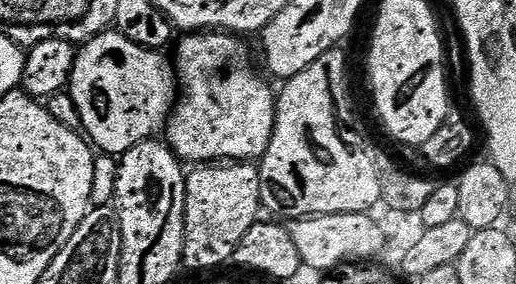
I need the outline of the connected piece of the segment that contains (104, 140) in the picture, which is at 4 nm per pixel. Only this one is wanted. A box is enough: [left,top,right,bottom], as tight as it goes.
[70,32,178,156]

